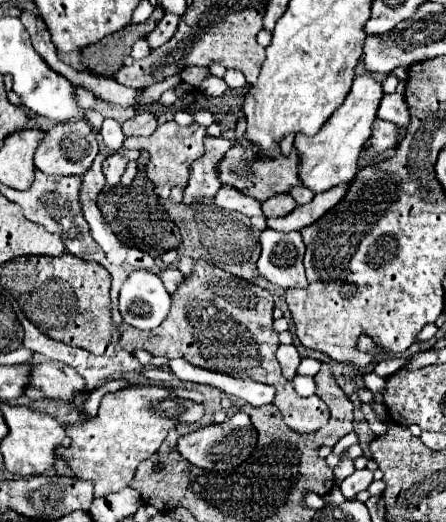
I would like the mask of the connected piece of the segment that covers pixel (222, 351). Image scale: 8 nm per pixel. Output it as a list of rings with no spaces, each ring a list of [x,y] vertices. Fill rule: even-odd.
[[[202,259],[194,263],[190,277],[182,281],[178,291],[172,295],[172,309],[168,317],[150,331],[132,329],[130,325],[120,325],[120,347],[128,353],[144,349],[150,355],[162,355],[168,359],[184,357],[196,367],[226,373],[232,377],[250,377],[260,383],[276,387],[274,405],[278,407],[284,423],[300,433],[308,435],[323,427],[330,418],[326,404],[318,397],[298,397],[292,383],[282,377],[280,365],[276,361],[276,349],[280,345],[278,333],[272,327],[274,301],[266,289],[254,283],[242,281]]]

